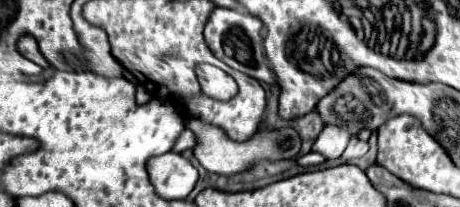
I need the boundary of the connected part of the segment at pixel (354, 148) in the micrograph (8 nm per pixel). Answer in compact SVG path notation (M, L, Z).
M353 137L351 139L351 143L349 143L349 147L347 147L347 155L345 155L345 159L355 159L355 157L363 157L365 153L367 153L367 149L369 149L369 143L363 143L363 141L359 141L357 137Z

